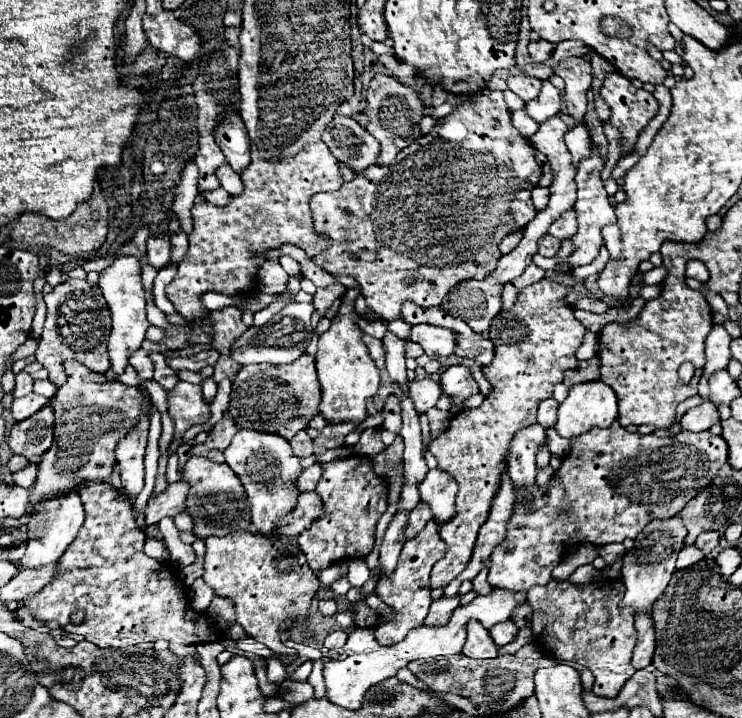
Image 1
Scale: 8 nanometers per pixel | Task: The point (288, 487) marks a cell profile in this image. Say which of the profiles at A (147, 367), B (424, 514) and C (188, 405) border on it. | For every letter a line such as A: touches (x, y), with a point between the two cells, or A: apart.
A: apart
B: apart
C: apart

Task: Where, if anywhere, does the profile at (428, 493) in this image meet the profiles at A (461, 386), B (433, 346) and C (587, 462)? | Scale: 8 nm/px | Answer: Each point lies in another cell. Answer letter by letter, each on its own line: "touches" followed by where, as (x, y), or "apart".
A: apart
B: apart
C: apart

